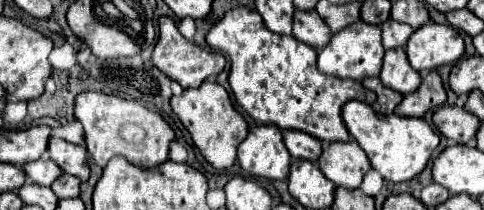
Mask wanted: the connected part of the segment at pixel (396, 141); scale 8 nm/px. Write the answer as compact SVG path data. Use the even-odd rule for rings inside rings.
M349 101L343 107L343 121L351 133L351 137L359 143L359 147L367 153L371 165L379 175L387 181L411 181L417 177L429 163L433 149L439 145L437 133L429 127L425 119L417 117L399 117L399 115L377 115L363 101Z

